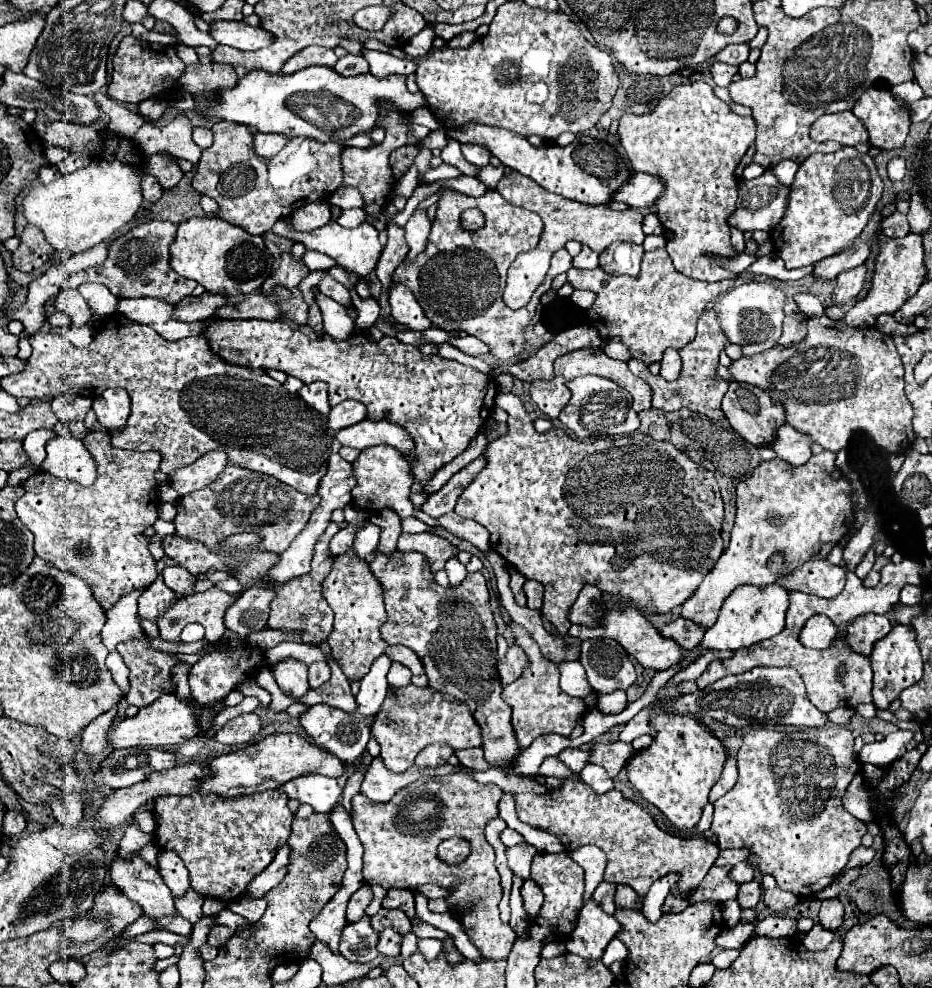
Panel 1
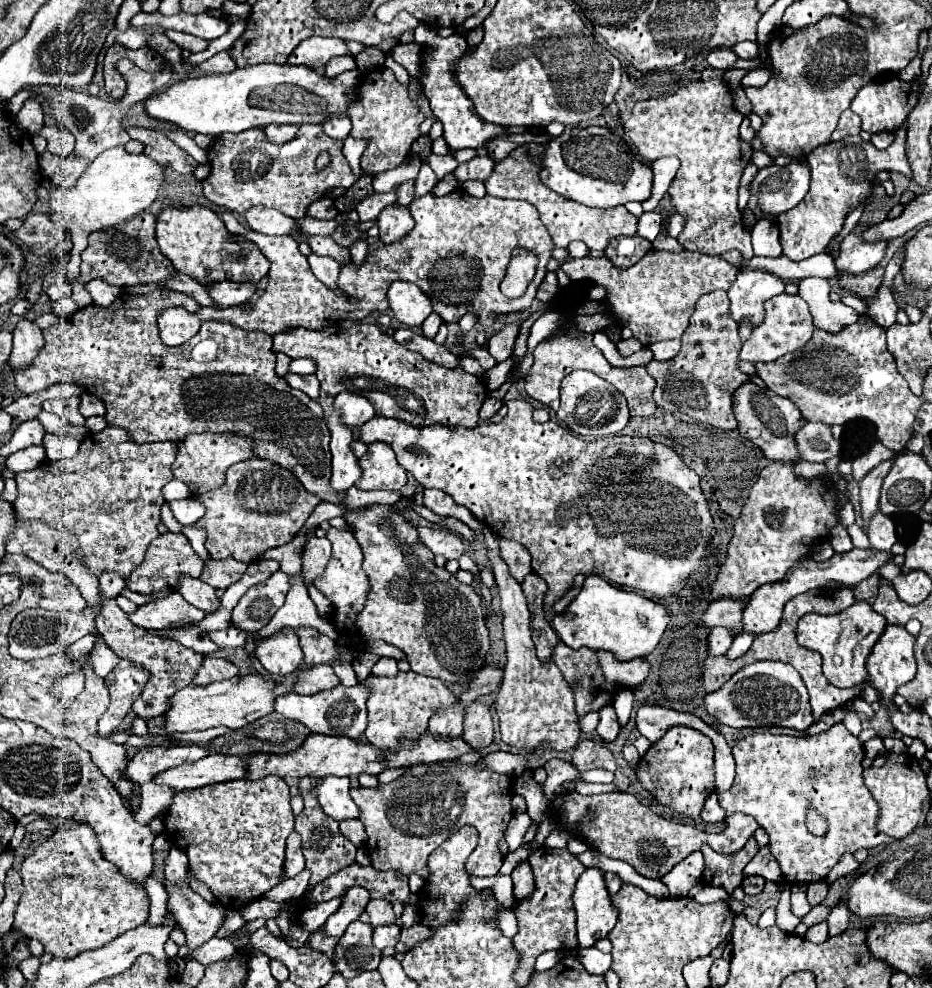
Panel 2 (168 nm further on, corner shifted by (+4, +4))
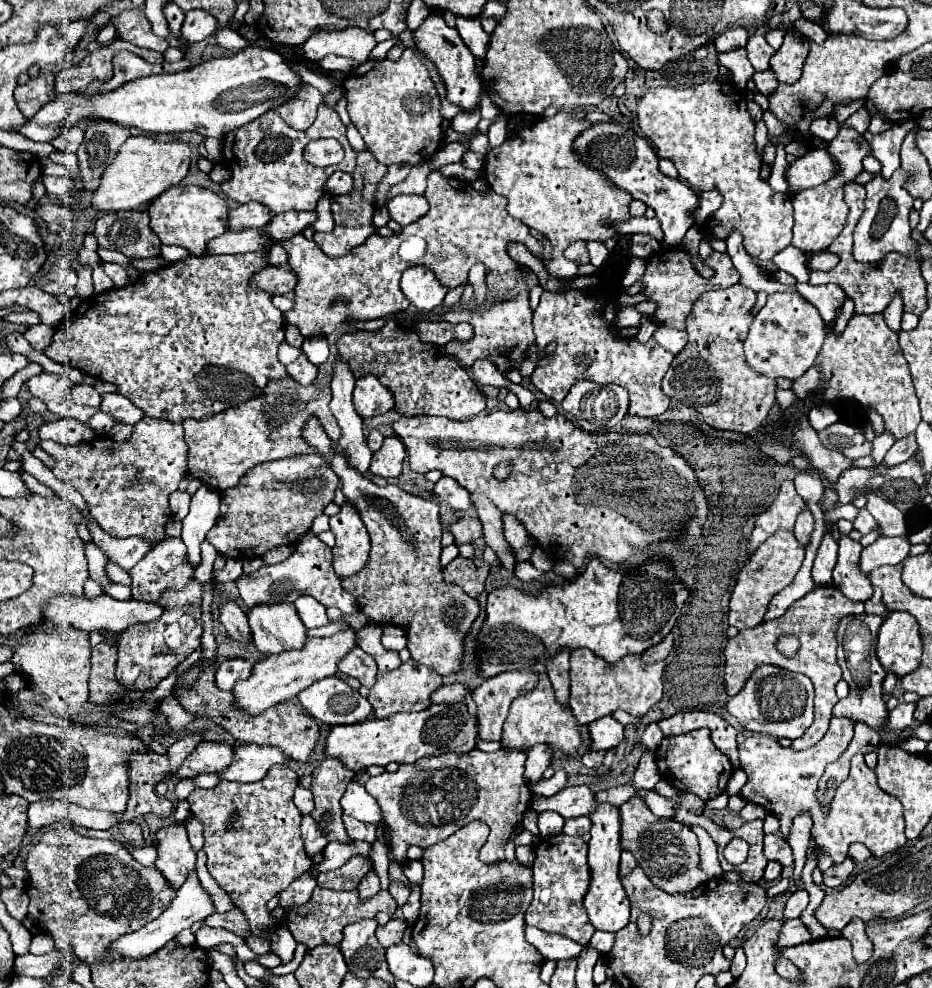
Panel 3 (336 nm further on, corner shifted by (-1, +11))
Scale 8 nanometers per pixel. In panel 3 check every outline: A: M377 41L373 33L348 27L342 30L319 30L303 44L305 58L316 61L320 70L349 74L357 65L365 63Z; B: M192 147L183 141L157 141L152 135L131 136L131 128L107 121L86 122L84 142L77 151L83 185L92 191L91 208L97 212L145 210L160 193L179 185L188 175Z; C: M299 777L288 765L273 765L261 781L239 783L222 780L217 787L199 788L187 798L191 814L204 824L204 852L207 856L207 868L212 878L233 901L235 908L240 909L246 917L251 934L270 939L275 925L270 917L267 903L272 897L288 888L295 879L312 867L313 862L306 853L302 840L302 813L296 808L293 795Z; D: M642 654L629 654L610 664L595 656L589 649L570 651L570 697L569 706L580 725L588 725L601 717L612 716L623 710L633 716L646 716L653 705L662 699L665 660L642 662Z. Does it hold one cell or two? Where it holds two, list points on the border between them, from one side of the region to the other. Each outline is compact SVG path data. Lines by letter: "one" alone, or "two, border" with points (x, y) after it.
A: two, border (317, 62), (326, 54), (332, 53), (352, 58), (358, 64)
B: two, border (130, 135), (117, 151), (113, 161), (103, 172), (97, 188), (92, 191)
C: one
D: one

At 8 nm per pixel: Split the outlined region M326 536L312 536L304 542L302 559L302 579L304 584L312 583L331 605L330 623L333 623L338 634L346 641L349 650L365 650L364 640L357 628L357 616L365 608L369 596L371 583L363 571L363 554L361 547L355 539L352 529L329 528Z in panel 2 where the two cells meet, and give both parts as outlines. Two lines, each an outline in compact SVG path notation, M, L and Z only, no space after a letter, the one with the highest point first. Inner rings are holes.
M329 528L326 531L326 537L332 545L332 556L329 563L326 564L325 570L313 581L313 586L327 598L333 606L333 612L330 614L330 623L333 623L338 634L346 641L349 650L365 650L366 640L364 640L359 628L357 628L357 616L365 608L365 603L369 596L371 583L363 571L363 554L361 547L355 539L352 529Z
M312 536L312 539L304 542L303 551L302 579L304 579L304 584L308 585L321 576L325 570L332 556L332 545L326 536Z

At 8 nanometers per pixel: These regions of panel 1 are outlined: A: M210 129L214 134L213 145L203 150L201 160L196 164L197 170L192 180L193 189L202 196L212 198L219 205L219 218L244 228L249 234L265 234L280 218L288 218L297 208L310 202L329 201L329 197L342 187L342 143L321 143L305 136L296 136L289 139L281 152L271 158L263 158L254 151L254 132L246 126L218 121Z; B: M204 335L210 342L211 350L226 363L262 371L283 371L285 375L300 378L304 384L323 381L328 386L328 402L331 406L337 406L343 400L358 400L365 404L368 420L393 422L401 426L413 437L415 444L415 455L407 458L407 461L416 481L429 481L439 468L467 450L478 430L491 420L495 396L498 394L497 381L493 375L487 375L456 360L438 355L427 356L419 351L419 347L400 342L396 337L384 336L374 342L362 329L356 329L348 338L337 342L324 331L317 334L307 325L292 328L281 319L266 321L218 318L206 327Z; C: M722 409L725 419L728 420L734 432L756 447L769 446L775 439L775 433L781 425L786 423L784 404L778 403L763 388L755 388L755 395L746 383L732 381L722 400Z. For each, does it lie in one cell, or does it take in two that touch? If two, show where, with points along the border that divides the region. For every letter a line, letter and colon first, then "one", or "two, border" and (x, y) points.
A: one
B: one
C: one

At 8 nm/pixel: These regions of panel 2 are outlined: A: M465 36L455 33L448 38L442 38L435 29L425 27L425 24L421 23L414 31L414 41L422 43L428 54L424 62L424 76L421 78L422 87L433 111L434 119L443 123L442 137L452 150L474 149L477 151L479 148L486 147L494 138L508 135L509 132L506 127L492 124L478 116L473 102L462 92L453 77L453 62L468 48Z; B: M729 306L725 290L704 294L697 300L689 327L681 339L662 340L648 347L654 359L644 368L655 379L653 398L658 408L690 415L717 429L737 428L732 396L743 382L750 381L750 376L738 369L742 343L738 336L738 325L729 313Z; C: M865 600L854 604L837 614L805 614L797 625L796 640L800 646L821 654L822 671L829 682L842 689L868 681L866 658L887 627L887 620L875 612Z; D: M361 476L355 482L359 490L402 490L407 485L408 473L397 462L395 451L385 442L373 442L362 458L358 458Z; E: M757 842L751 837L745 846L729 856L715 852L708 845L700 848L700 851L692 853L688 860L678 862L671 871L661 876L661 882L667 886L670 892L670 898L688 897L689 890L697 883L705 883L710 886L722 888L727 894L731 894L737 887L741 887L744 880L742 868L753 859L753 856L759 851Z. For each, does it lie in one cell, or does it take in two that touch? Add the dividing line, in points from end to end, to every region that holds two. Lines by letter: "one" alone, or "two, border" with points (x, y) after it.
A: one
B: two, border (680, 339), (679, 350), (672, 358), (666, 361), (654, 359)
C: one
D: one
E: two, border (700, 850), (703, 858), (701, 881)

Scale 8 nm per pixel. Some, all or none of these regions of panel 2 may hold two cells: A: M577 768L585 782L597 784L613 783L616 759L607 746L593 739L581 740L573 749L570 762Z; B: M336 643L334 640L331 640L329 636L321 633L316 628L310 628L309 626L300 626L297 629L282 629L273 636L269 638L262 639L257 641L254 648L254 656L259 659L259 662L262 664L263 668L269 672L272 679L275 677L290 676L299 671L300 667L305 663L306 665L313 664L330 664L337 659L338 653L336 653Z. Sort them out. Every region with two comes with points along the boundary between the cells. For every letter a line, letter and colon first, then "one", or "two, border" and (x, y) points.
A: two, border (580, 773), (590, 768), (605, 768), (613, 773)
B: two, border (293, 629), (292, 631), (299, 642), (304, 662)

